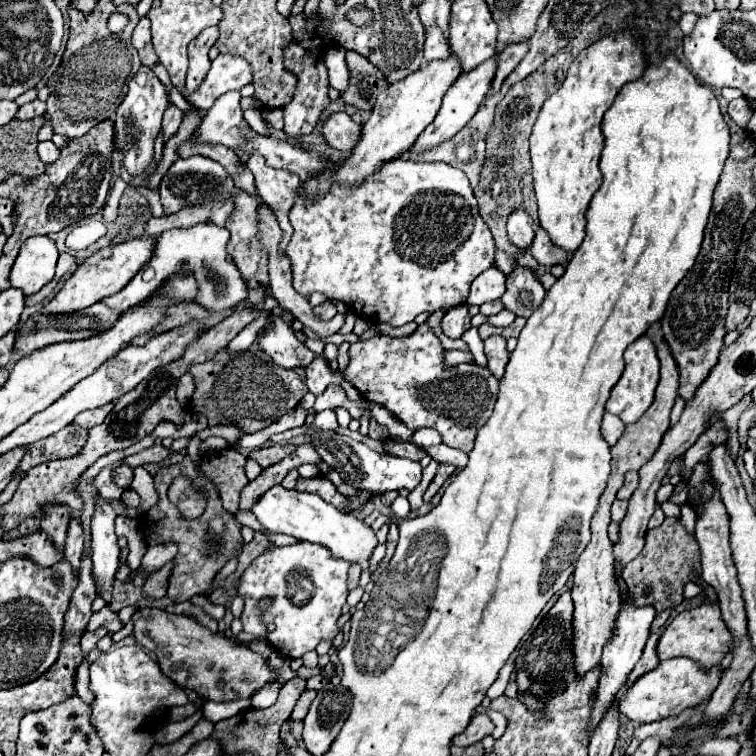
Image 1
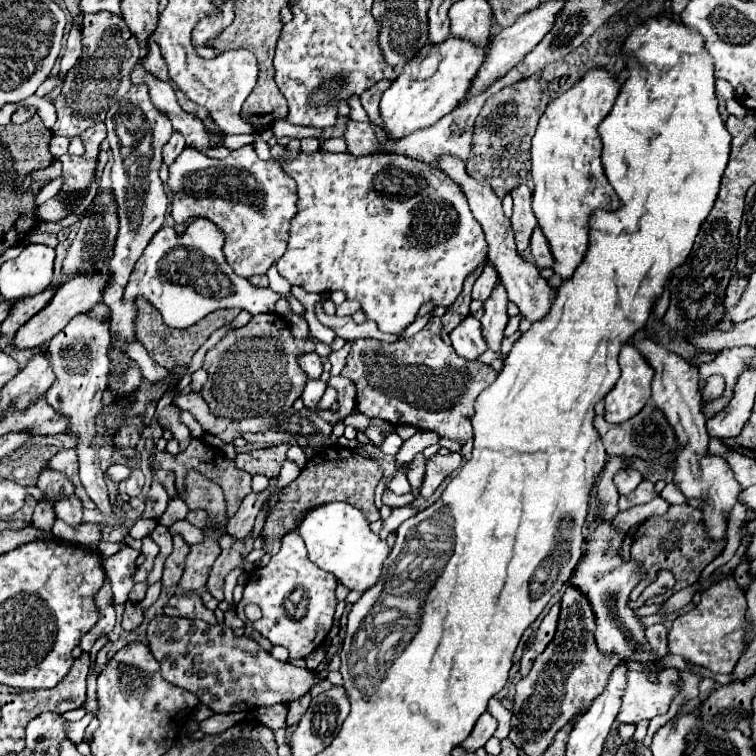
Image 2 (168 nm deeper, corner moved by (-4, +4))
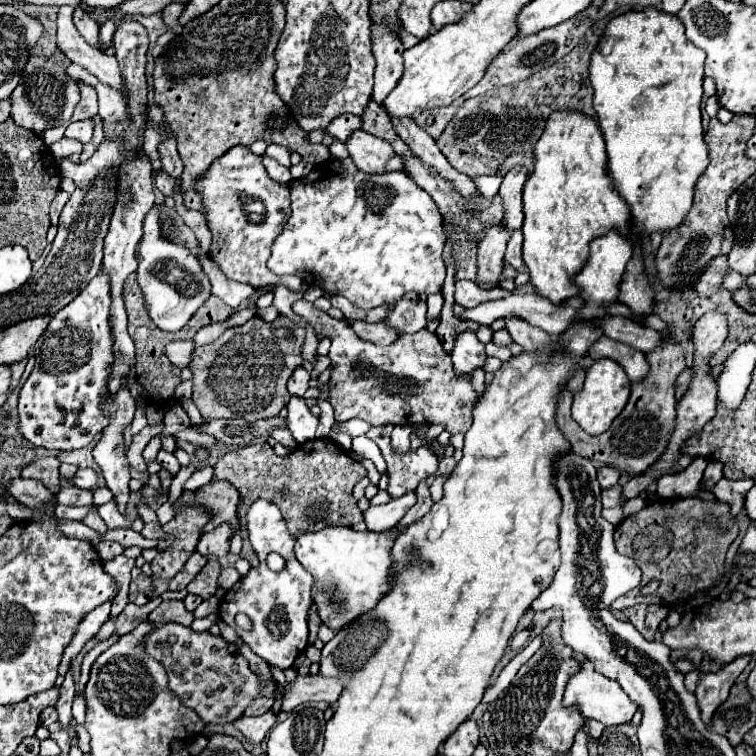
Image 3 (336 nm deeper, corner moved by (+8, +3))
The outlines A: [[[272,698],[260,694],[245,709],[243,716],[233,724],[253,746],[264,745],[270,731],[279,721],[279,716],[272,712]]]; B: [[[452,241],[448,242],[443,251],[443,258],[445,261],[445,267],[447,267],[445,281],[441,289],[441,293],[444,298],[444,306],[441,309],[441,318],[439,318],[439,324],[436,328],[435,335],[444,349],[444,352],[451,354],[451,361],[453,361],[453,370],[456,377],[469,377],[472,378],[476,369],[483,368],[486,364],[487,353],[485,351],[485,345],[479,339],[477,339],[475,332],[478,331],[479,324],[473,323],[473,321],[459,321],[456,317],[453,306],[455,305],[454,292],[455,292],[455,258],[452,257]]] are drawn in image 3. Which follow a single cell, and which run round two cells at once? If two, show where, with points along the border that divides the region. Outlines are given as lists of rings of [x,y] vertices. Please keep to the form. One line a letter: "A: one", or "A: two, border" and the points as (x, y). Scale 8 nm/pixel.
A: two, border (270, 710), (268, 709), (259, 715), (243, 716)
B: two, border (474, 332), (464, 331), (454, 341), (451, 353)

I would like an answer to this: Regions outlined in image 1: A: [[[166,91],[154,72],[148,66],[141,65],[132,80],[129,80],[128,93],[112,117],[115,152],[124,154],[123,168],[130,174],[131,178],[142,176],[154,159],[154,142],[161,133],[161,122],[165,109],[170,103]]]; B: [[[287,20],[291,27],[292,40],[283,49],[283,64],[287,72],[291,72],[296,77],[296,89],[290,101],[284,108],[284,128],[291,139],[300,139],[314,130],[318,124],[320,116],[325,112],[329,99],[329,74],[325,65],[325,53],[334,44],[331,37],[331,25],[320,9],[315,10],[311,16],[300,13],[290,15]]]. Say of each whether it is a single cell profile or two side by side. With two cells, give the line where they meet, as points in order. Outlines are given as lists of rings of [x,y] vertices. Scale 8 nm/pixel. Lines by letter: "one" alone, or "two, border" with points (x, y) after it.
A: one
B: one

